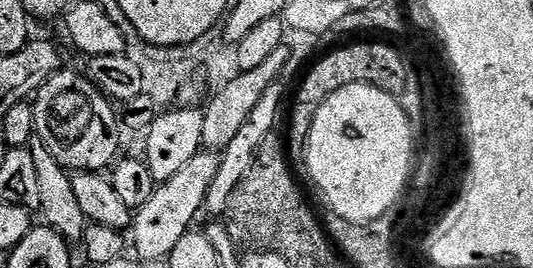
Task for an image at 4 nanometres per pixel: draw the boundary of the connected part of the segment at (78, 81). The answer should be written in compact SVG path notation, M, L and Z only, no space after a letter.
M60 69L39 88L37 94L33 99L33 108L35 113L35 127L34 134L39 138L40 141L49 149L49 153L53 153L53 157L62 167L66 167L68 171L74 173L77 171L98 171L102 172L104 169L110 168L112 164L116 162L117 156L120 154L119 151L119 123L121 127L121 119L115 116L115 111L113 108L112 100L108 99L103 92L98 91L97 88L93 86L90 79L84 77L82 74L79 75L75 71L66 71L66 69Z

